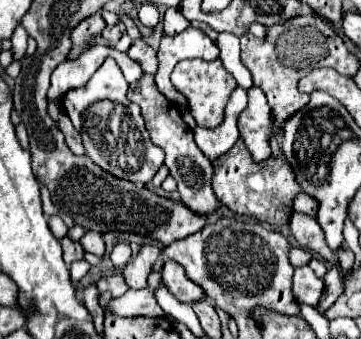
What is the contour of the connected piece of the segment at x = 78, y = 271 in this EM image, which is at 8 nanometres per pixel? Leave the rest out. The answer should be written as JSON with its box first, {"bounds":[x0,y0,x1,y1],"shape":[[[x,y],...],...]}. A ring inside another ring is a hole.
{"bounds":[70,260,91,282],"shape":[[[86,260],[75,261],[70,267],[70,278],[72,282],[78,282],[82,277],[84,277],[89,271],[91,265]],[[73,277],[77,281],[73,281]]]}

